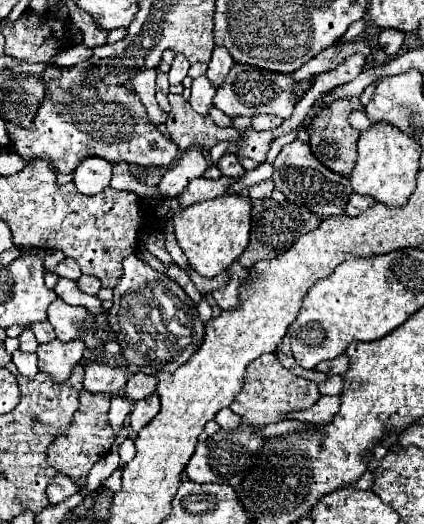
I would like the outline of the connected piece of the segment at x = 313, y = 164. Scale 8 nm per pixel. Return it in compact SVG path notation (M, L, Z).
M295 139L293 143L285 145L279 151L277 159L273 161L273 169L275 169L275 173L271 179L275 183L275 189L285 193L285 197L289 201L311 207L311 211L315 211L315 213L319 211L317 215L323 219L343 213L343 203L347 203L347 195L351 195L349 179L343 175L335 175L327 167L323 167L315 159L315 155L311 155L311 149L307 147L307 143Z

